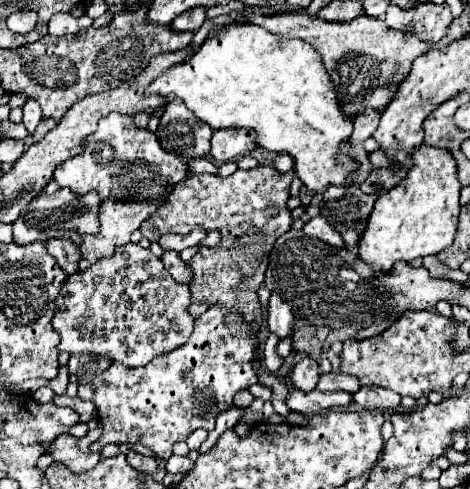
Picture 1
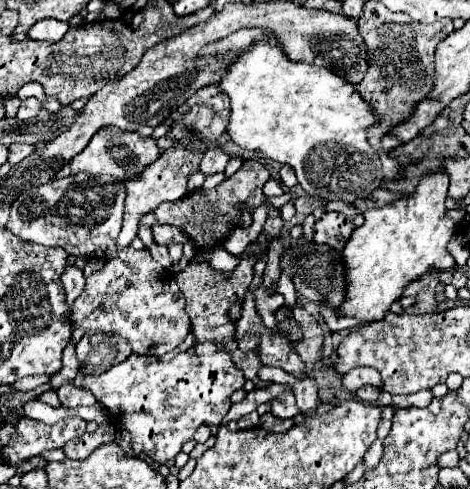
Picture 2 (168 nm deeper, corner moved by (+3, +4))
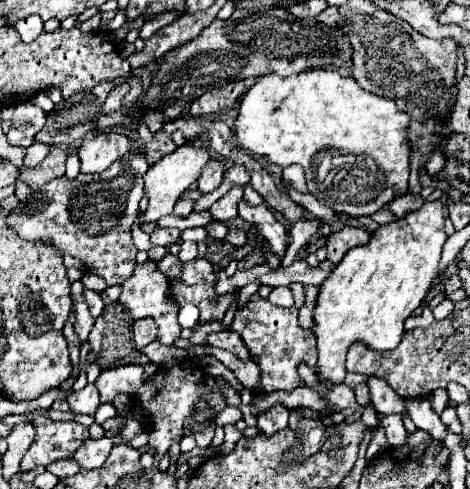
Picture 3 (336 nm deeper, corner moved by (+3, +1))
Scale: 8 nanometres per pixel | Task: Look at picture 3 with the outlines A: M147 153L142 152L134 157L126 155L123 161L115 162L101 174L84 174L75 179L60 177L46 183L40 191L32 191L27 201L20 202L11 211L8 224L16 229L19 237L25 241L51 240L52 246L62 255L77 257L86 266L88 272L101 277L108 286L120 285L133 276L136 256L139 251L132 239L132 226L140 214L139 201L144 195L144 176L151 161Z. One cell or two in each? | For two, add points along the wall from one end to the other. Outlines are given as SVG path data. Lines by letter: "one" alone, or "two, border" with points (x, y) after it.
A: one

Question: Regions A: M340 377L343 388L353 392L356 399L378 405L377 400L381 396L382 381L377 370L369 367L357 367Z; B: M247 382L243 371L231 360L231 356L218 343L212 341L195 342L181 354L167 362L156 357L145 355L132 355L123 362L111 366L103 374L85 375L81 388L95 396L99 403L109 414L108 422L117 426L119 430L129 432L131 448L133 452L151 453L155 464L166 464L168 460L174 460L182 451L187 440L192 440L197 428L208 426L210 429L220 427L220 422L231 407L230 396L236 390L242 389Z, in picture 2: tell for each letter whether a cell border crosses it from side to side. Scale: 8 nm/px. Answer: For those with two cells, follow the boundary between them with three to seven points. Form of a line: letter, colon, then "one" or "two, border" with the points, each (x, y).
A: two, border (380, 388), (376, 385), (365, 384), (353, 392)
B: one

